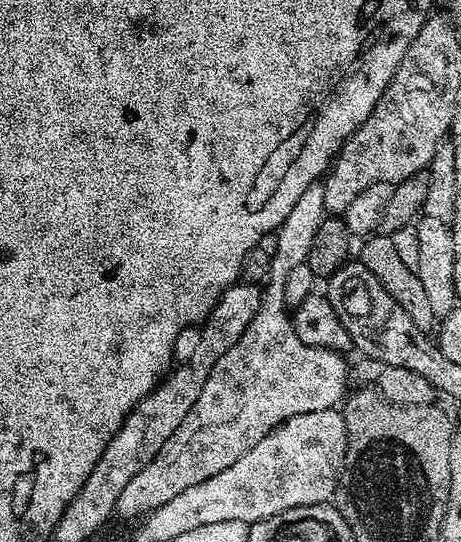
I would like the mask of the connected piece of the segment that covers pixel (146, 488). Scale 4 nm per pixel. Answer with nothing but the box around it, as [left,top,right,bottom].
[115,181,349,519]

